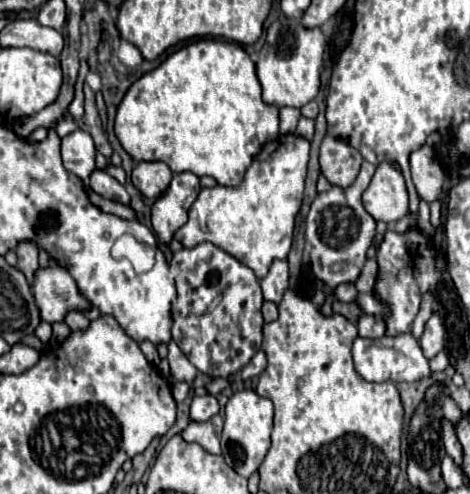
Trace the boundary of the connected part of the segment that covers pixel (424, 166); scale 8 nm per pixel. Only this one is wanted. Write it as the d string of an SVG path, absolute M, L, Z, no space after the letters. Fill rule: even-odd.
M423 145L421 149L413 151L411 173L413 173L413 183L417 187L419 197L427 203L437 201L441 195L445 175L435 157L435 151L429 145Z

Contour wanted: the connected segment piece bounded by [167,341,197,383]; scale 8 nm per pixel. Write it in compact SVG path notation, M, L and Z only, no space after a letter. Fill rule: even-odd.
M171 341L169 343L169 365L171 365L171 377L177 381L187 381L193 383L197 369L189 363L189 359L185 359L185 355L181 353L181 349Z

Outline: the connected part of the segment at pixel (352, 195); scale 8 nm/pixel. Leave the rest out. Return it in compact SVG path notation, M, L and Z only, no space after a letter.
M363 161L361 171L351 187L347 189L331 187L329 191L319 193L311 203L309 215L305 219L307 223L305 235L313 247L311 249L313 273L329 289L335 289L341 283L355 283L367 261L367 249L375 239L375 223L373 223L373 217L361 205L361 193L369 185L373 173L375 173L375 165L369 161Z

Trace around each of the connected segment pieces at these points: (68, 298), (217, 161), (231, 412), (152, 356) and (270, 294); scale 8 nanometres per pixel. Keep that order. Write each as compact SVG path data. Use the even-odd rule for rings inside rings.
M49 263L49 267L39 267L33 279L35 303L41 311L41 319L47 323L61 323L69 311L89 311L91 301L79 291L71 273Z
M201 39L173 51L159 67L145 73L127 89L117 107L115 135L135 161L163 161L173 173L191 171L197 177L209 175L219 185L239 185L257 151L261 151L265 141L279 135L277 111L277 107L263 103L253 61L239 45Z
M253 389L237 391L229 397L225 405L225 427L221 433L221 449L223 457L241 477L249 477L255 473L271 445L271 429L273 429L273 403Z
M144 341L143 343L140 344L140 348L149 363L155 366L159 364L161 359L158 355L157 348L155 345L153 345L149 341Z
M275 261L269 269L269 273L261 279L261 291L263 291L263 299L265 301L273 301L279 303L285 289L288 288L288 262Z

